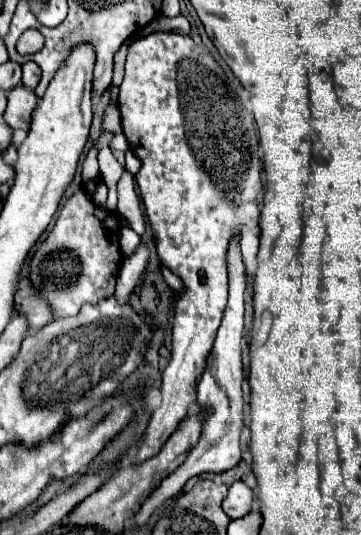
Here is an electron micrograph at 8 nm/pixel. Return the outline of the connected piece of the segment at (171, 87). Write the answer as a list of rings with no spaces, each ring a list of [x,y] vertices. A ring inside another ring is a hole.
[[[153,33],[133,41],[127,53],[125,79],[119,87],[117,105],[129,147],[141,159],[141,169],[135,175],[135,181],[139,185],[145,213],[153,231],[157,257],[163,267],[171,269],[185,283],[185,293],[179,295],[175,303],[171,361],[163,371],[161,387],[163,401],[151,413],[143,443],[135,455],[135,461],[143,463],[145,459],[159,453],[161,445],[165,445],[181,419],[191,411],[191,405],[195,405],[195,387],[213,347],[215,333],[227,303],[225,255],[229,249],[229,239],[233,239],[233,231],[237,231],[237,237],[243,233],[259,235],[263,165],[253,119],[245,117],[235,91],[229,87],[227,77],[213,55],[203,45],[195,45],[189,35]]]

